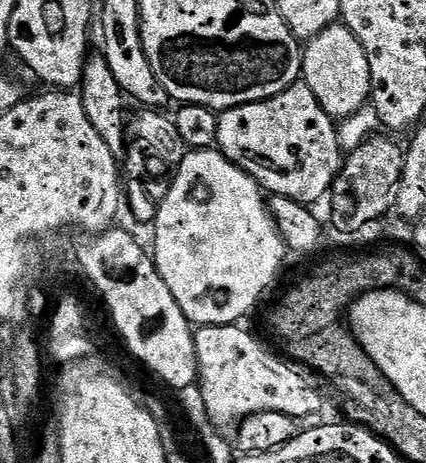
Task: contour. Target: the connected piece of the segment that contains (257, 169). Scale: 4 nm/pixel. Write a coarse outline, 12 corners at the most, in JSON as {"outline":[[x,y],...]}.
{"outline":[[301,81],[220,112],[215,143],[270,196],[313,205],[343,162]]}

